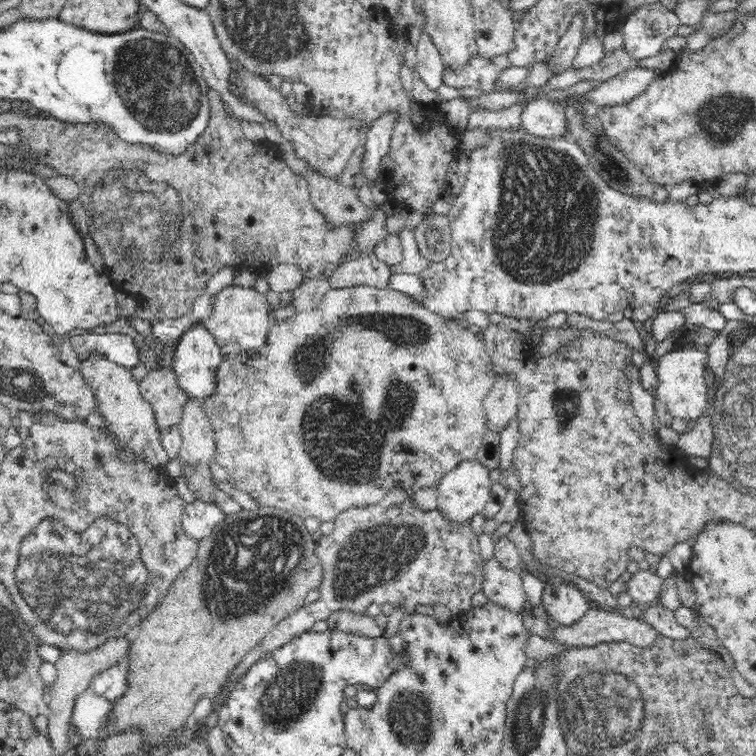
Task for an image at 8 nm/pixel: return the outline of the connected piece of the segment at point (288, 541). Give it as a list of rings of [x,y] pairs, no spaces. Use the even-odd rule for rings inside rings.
[[[274,507],[243,508],[232,514],[224,514],[220,521],[216,523],[214,530],[202,540],[197,541],[199,549],[193,563],[182,572],[171,584],[167,596],[160,601],[154,612],[148,613],[143,619],[141,627],[135,630],[130,644],[129,672],[130,688],[128,694],[122,696],[118,706],[114,708],[114,713],[110,715],[101,735],[114,734],[130,725],[146,726],[146,733],[150,735],[150,741],[163,741],[172,735],[177,735],[177,730],[186,725],[186,720],[192,716],[195,702],[202,696],[206,695],[214,698],[217,692],[222,688],[228,671],[234,665],[241,661],[241,658],[257,643],[262,637],[271,631],[279,622],[282,622],[287,616],[292,615],[299,608],[302,608],[306,597],[312,590],[318,590],[324,578],[324,567],[322,559],[317,553],[317,542],[314,536],[306,529],[304,519],[301,516],[289,513],[288,518],[284,520],[284,512]]]

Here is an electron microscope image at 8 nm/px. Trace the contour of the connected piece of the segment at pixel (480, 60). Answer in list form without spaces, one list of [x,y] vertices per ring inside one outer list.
[[[476,56],[472,60],[472,64],[464,68],[462,74],[454,74],[445,70],[443,82],[456,88],[476,87],[484,94],[506,92],[508,87],[510,88],[510,94],[516,94],[516,96],[520,96],[524,92],[524,87],[521,85],[504,85],[502,83],[502,70],[498,69],[490,59],[482,56]]]

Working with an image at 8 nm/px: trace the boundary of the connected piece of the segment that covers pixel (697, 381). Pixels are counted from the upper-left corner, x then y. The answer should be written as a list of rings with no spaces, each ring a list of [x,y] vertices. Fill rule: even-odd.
[[[698,348],[665,355],[655,361],[658,382],[653,388],[653,396],[655,400],[660,400],[664,404],[666,412],[673,418],[680,418],[680,420],[685,420],[687,424],[690,424],[704,413],[706,386],[704,385],[703,371],[706,363],[706,352],[702,352]]]

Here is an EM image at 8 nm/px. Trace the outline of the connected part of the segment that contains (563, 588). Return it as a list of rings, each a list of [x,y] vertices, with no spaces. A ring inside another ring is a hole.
[[[572,581],[563,584],[545,584],[544,613],[557,626],[576,626],[594,605]]]

